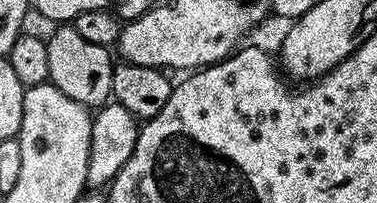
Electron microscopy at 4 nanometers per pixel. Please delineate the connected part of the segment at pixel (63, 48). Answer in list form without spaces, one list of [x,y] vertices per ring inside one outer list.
[[[60,24],[55,27],[52,35],[46,38],[46,53],[50,72],[48,81],[58,92],[70,96],[78,104],[89,108],[99,108],[108,105],[112,98],[114,84],[113,51],[102,44],[90,44],[78,36],[75,25]]]

